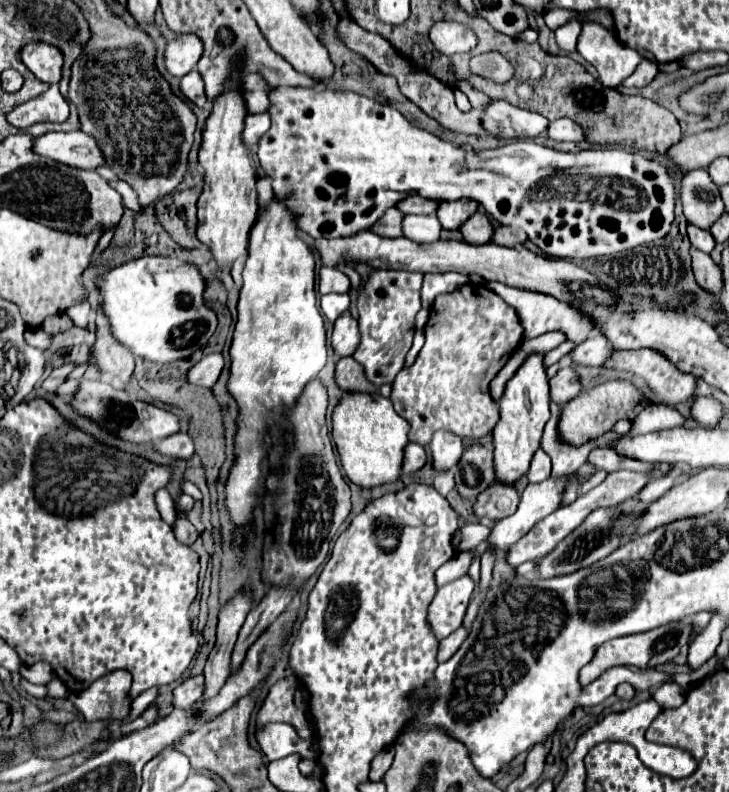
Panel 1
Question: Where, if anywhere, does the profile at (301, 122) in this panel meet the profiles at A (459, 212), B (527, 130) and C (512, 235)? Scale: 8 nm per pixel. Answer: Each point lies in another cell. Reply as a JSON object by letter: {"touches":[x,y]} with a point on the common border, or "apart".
{"A":{"touches":[461,199]},"B":{"touches":[519,139]},"C":{"touches":[517,227]}}

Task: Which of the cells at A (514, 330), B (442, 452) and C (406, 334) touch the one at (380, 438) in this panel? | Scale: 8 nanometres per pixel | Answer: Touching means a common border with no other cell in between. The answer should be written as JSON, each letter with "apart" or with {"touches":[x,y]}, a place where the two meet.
{"A":{"touches":[402,417]},"B":"apart","C":{"touches":[364,372]}}

